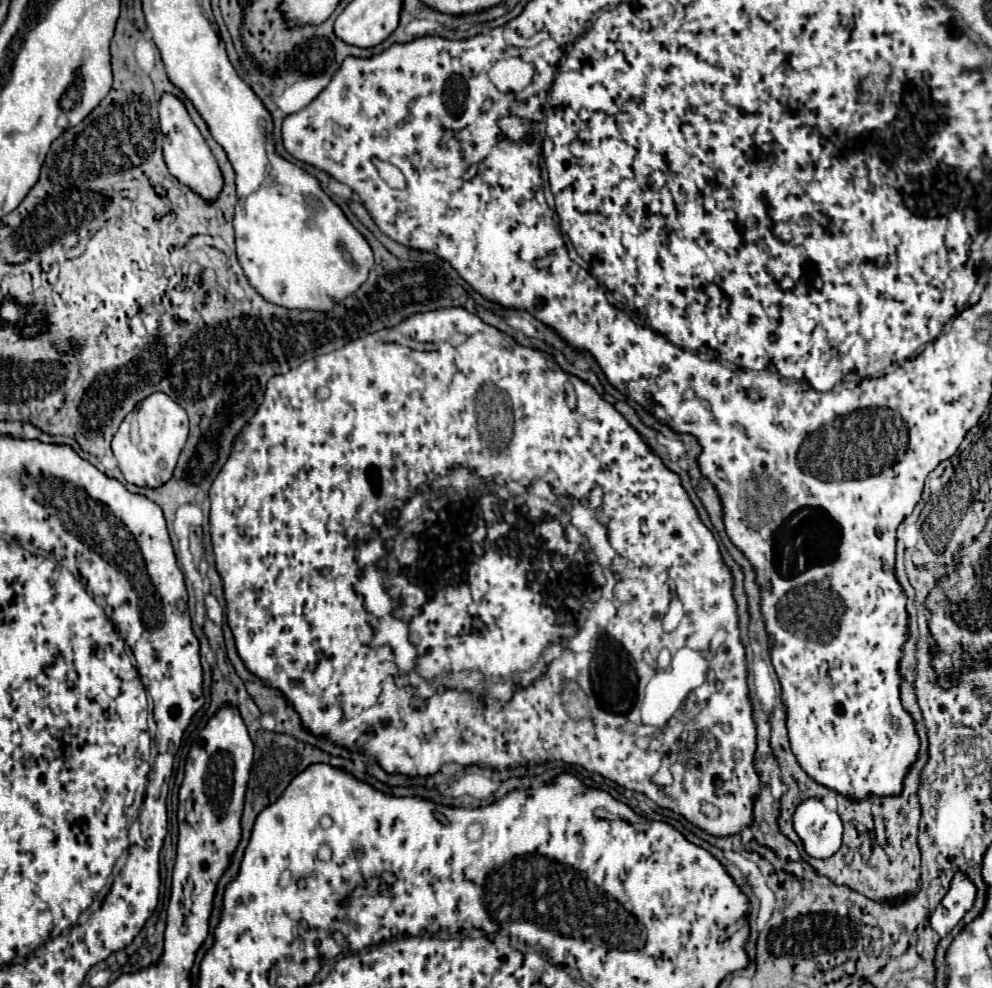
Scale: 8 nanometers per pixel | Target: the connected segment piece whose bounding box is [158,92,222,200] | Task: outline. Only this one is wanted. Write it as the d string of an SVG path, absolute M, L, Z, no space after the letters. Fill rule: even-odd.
M166 92L158 102L158 114L160 114L160 128L164 134L164 160L170 168L170 174L176 176L182 184L190 186L202 198L206 198L206 200L216 198L216 194L222 190L220 170L218 170L218 164L216 164L208 144L204 142L200 130L192 122L184 102L180 98L176 98L174 94Z

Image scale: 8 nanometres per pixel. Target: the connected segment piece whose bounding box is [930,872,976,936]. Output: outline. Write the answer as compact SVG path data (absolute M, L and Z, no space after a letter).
M957 872L951 881L949 891L938 904L938 910L932 912L930 926L934 928L934 932L938 932L938 936L946 936L972 908L974 896L976 896L974 884L968 882L966 874Z

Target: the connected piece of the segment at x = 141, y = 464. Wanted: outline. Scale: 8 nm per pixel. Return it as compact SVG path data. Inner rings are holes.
M166 394L148 396L128 418L120 424L114 440L112 452L118 460L118 466L126 482L140 488L160 488L164 486L174 472L178 456L188 438L188 416L182 406L172 402Z

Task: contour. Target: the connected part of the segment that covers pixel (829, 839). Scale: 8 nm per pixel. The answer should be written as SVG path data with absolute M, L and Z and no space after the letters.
M820 798L800 802L794 810L792 824L806 854L812 858L830 858L842 844L842 820Z

